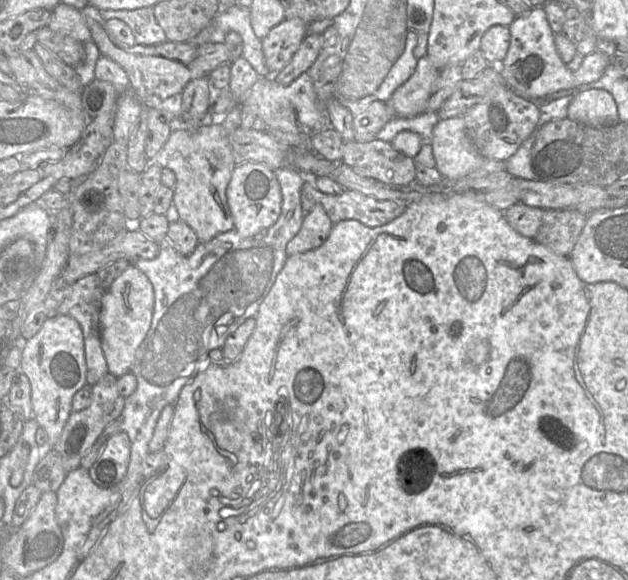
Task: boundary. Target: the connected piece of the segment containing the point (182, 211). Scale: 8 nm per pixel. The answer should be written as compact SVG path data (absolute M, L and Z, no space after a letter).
M223 116L198 128L175 129L156 154L154 161L170 169L176 176L173 204L179 220L196 233L199 243L208 242L220 233L234 228L234 221L227 203L226 189L236 166Z

